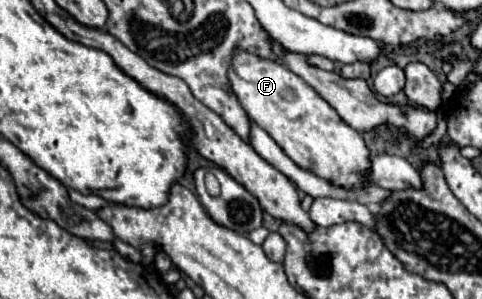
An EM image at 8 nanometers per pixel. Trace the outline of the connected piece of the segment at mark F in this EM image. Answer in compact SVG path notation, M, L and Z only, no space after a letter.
M236 48L232 66L228 68L228 80L250 120L266 130L300 168L346 188L366 184L362 182L362 170L366 170L370 152L364 138L354 128L346 126L336 110L302 78L272 58L260 58Z

